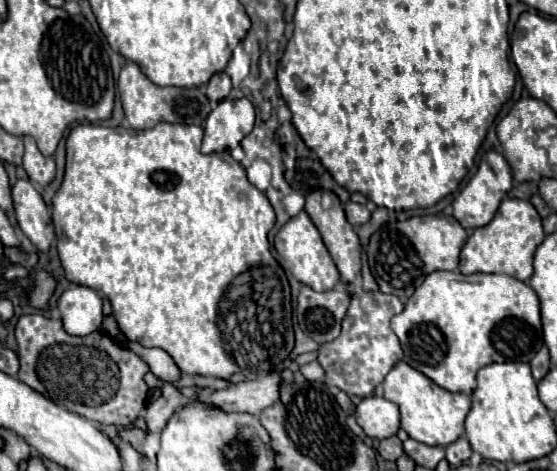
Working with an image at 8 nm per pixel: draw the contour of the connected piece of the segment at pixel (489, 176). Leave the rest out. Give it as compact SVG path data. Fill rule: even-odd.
M494 150L486 152L484 158L482 158L482 162L480 162L480 166L478 166L478 172L472 176L472 180L460 190L460 194L458 194L456 200L452 202L454 218L456 218L466 230L474 230L474 228L486 226L486 224L494 218L494 214L496 214L496 210L498 210L502 198L506 196L506 192L508 192L510 188L512 188L512 172L510 172L508 162L504 160L504 156L500 156L500 154L494 152Z

